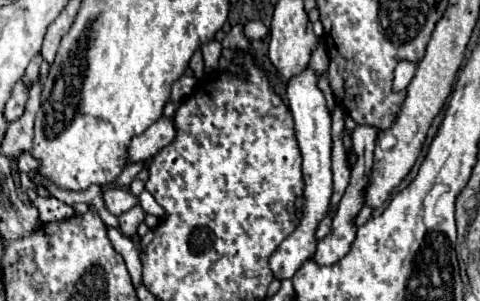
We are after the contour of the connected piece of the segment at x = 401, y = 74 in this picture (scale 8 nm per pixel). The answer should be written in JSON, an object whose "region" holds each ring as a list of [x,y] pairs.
{"region":[[[400,62],[398,68],[396,68],[396,74],[394,74],[394,90],[406,88],[410,84],[414,72],[416,72],[416,64],[412,64],[412,62]]]}

